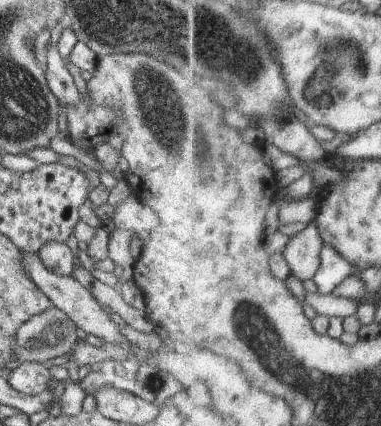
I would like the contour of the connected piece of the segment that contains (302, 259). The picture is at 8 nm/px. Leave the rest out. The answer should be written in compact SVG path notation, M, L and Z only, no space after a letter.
M314 219L307 223L305 229L288 240L283 252L292 274L301 282L313 280L317 275L321 267L321 252L324 244Z

